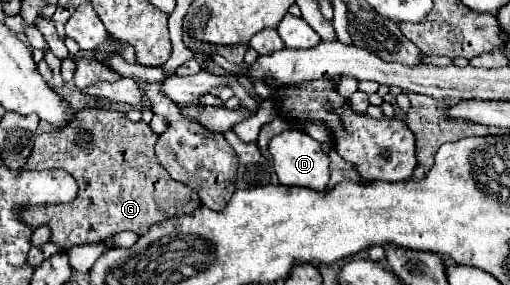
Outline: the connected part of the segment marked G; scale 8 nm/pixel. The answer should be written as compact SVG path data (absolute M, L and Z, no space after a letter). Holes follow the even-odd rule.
M85 107L75 117L77 121L73 121L73 125L65 125L65 129L37 135L33 141L33 153L27 159L27 163L21 167L21 171L63 169L71 173L79 185L79 193L71 205L69 203L67 205L31 205L21 209L21 221L25 221L29 227L37 229L41 225L47 225L51 229L49 241L57 243L61 253L69 251L75 245L101 243L107 237L121 231L133 231L137 235L143 235L149 229L149 225L169 217L189 215L201 205L197 193L187 185L173 181L169 173L163 169L163 165L157 161L153 151L157 135L151 131L151 127L145 121L133 123L123 113L107 111L99 107ZM77 133L89 133L91 141L89 143L77 141Z

